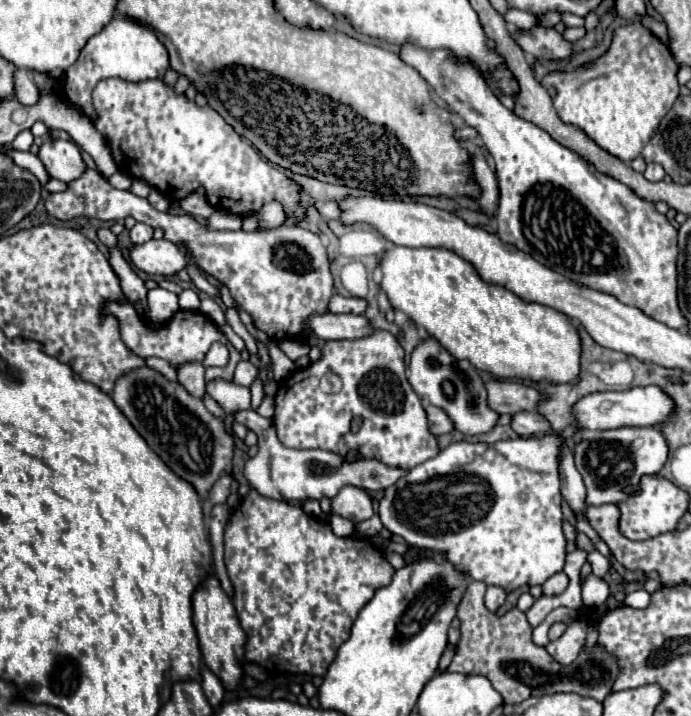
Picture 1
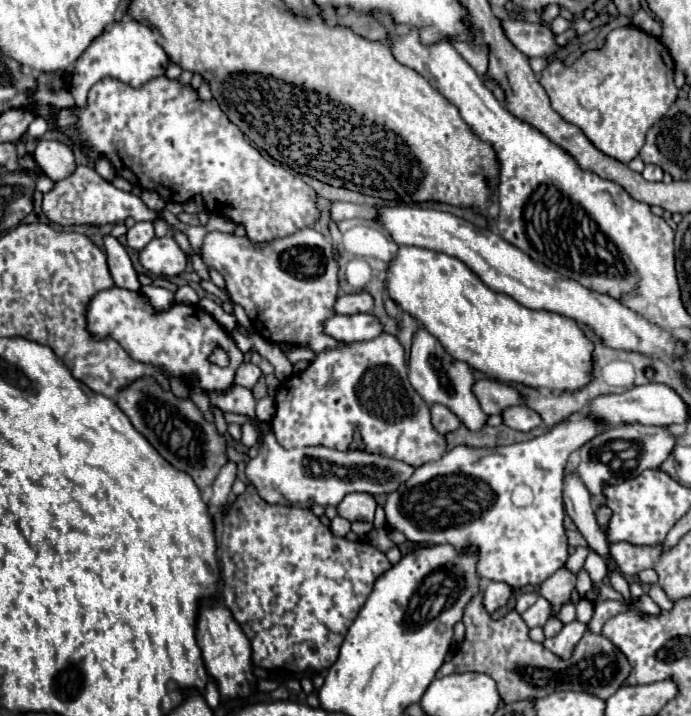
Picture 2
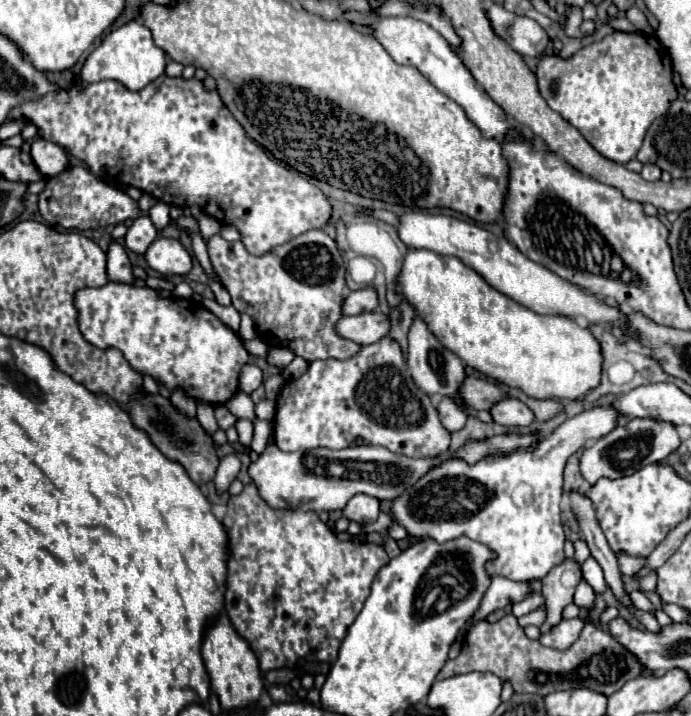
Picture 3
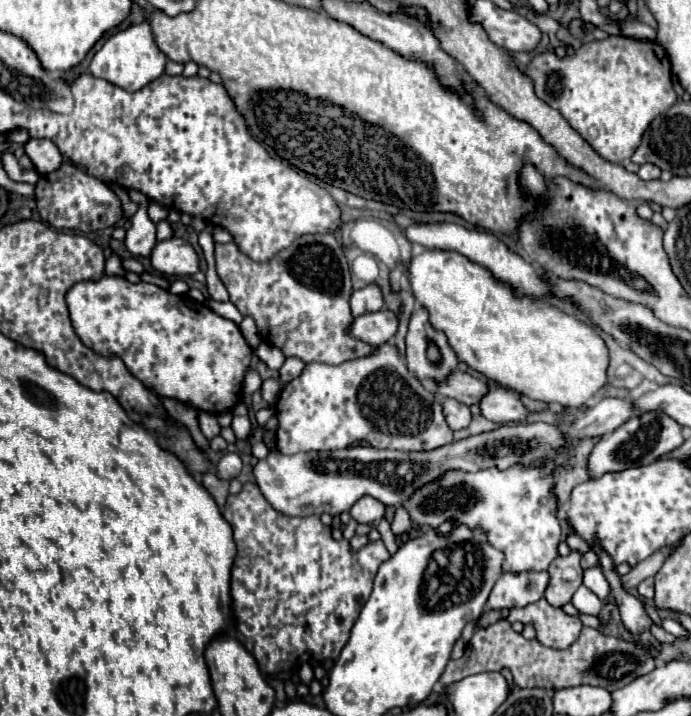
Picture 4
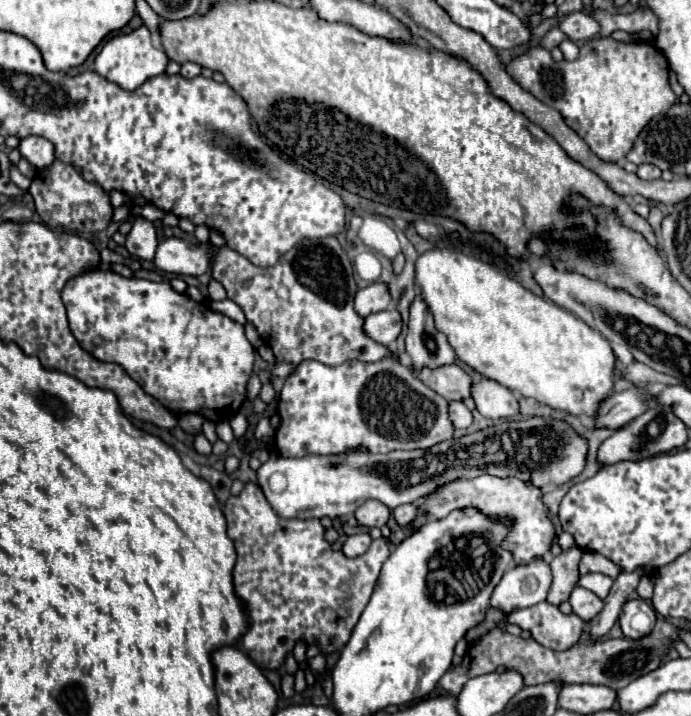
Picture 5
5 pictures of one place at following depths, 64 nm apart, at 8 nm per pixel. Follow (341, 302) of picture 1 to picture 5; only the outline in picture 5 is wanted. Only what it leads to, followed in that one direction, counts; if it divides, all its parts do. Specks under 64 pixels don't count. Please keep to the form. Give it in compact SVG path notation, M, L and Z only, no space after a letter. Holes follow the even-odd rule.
M380 282L358 290L356 296L354 296L356 314L360 314L362 318L368 316L368 314L380 312L380 310L384 310L388 306L390 306L390 294L388 294L386 284L380 284Z

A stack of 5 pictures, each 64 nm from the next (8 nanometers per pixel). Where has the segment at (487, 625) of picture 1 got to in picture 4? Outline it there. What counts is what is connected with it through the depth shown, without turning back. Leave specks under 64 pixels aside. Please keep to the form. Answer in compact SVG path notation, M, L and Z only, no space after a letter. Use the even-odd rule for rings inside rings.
M504 618L494 626L476 628L470 638L464 656L460 660L450 660L446 670L440 676L440 684L448 686L456 680L462 680L470 674L478 672L500 672L502 668L510 670L514 676L514 684L518 688L544 688L544 690L560 690L572 688L580 684L600 686L608 692L614 692L638 676L644 676L656 668L656 660L648 650L640 648L636 642L626 642L622 638L604 636L596 628L582 628L580 638L566 650L554 650L542 646L538 640L526 640L522 634L512 630L512 624Z

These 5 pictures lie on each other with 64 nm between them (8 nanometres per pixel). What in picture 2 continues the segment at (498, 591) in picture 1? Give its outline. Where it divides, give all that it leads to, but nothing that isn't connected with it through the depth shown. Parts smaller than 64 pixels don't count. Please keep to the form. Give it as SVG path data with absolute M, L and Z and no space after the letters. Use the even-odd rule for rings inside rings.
M488 582L484 590L484 608L488 612L494 612L496 608L504 606L508 598L512 596L512 588L504 582Z

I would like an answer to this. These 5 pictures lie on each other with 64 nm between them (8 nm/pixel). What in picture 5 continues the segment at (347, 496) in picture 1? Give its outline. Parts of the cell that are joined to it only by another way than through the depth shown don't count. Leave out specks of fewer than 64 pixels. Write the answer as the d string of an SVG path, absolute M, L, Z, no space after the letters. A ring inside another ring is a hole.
M366 500L360 508L356 508L354 512L358 524L364 524L364 526L384 526L390 518L390 510L388 506L384 506L382 502L378 500Z

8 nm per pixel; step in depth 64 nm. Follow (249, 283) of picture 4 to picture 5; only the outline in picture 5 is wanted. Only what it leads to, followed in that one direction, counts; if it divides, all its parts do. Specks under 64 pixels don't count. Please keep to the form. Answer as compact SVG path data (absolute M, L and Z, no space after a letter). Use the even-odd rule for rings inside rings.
M334 236L304 238L280 256L272 268L254 266L236 250L220 246L212 276L256 326L278 362L300 364L302 360L318 360L326 366L338 366L346 360L376 362L392 354L386 346L376 344L362 332L364 320L354 312L354 294L358 292L354 272L344 248Z

